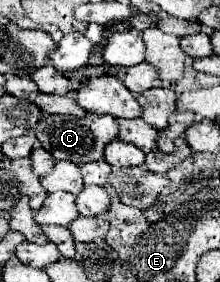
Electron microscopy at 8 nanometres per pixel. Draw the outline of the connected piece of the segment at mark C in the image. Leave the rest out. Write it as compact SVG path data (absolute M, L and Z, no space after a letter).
M88 114L84 118L74 118L74 116L44 116L38 122L38 128L34 128L36 138L42 142L42 148L48 150L56 160L70 160L74 164L84 164L84 162L94 162L104 158L104 148L112 140L118 140L118 122L114 116L94 116Z

